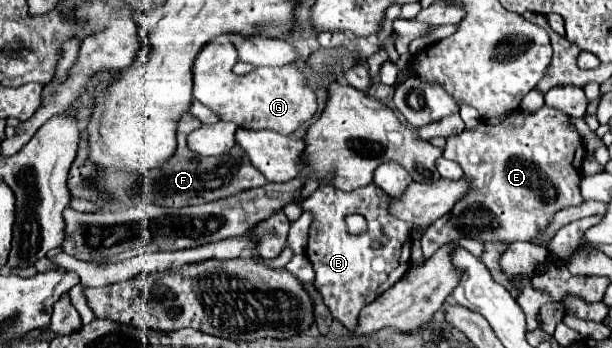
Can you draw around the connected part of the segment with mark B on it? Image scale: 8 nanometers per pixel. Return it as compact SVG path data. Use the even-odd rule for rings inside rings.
M327 177L319 189L307 197L301 207L313 211L313 221L309 227L307 257L315 269L315 287L323 295L325 305L337 321L341 321L349 331L357 327L357 317L363 305L375 301L383 293L383 285L395 285L409 269L411 253L411 231L413 225L395 219L385 205L385 191L379 187L361 187L351 192L323 193L335 191L333 177ZM359 213L367 219L367 231L363 235L351 235L345 227L345 217ZM379 239L383 247L379 251L371 249L371 243Z

